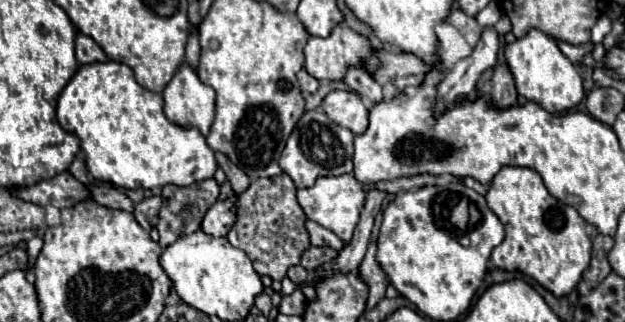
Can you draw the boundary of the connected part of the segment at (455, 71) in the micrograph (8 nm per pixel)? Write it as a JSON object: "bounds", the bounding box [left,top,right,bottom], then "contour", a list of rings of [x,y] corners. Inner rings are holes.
{"bounds":[437,27,499,113],"contour":[[[485,27],[481,41],[473,49],[473,53],[465,59],[461,59],[451,71],[445,73],[443,81],[437,87],[437,113],[441,113],[447,107],[453,107],[457,97],[465,97],[475,89],[475,83],[479,81],[481,73],[485,69],[491,69],[497,63],[497,49],[499,39],[497,31],[493,27]]]}

